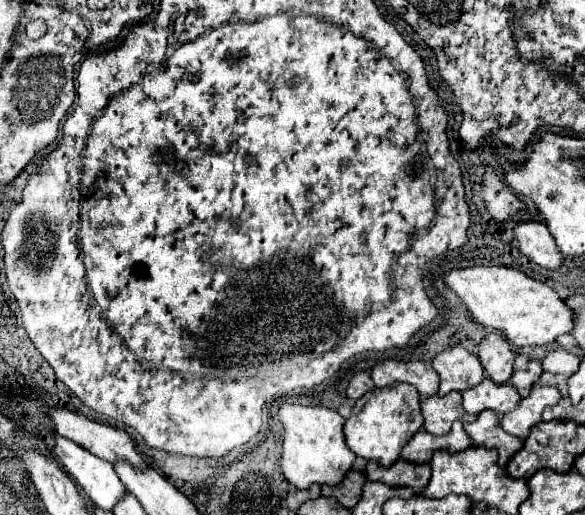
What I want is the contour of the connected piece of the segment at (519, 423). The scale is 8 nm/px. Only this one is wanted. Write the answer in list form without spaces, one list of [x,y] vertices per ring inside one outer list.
[[[534,385],[532,393],[526,399],[522,399],[514,411],[502,415],[500,423],[506,429],[506,433],[526,439],[530,435],[530,429],[542,421],[542,411],[550,405],[556,405],[560,399],[562,395],[556,387]]]

